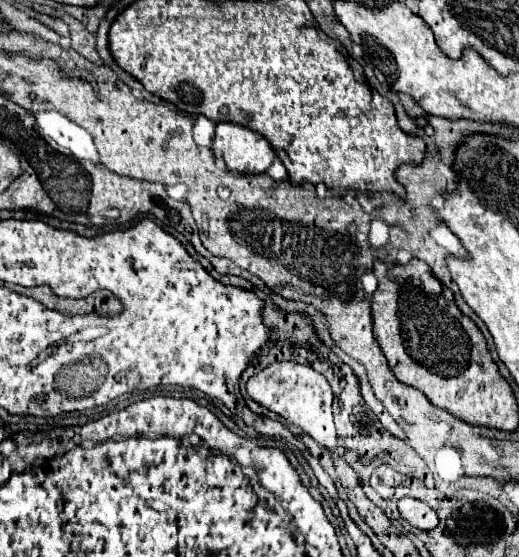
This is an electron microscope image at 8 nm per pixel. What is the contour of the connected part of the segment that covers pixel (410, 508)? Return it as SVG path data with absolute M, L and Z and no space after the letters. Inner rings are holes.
M403 497L399 499L397 503L397 509L399 513L417 529L425 529L425 531L431 531L437 527L439 519L437 519L437 513L423 501L417 501L417 499L411 499L411 497Z

